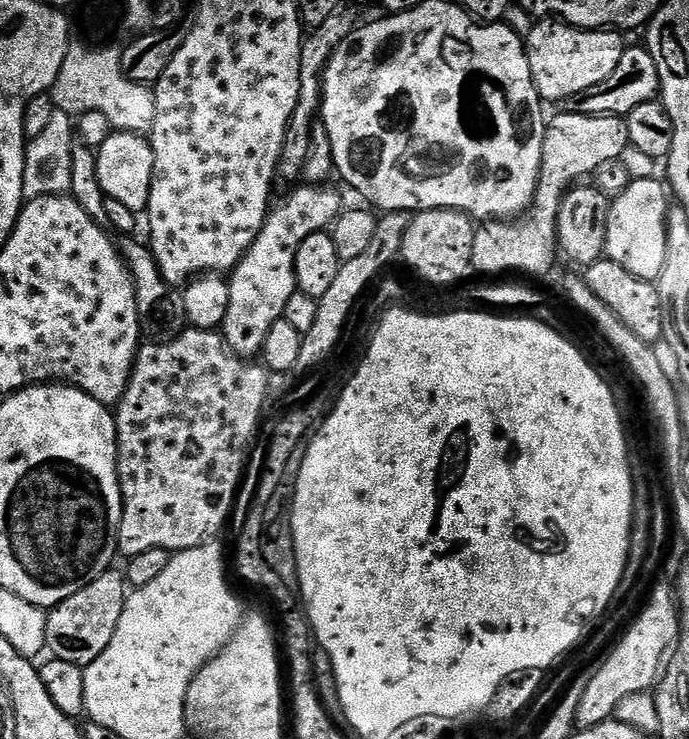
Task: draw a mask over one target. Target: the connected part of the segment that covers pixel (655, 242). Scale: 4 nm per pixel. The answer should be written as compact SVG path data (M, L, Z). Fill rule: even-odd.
M659 179L633 180L610 203L604 256L630 270L634 278L656 282L666 264L667 218L670 192Z

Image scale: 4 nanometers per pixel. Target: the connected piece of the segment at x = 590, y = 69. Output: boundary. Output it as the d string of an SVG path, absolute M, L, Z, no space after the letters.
M559 18L537 19L526 38L526 51L541 101L563 102L574 98L574 94L582 94L582 90L590 90L590 86L598 86L598 82L606 82L618 62L622 62L626 41L619 35L623 36L616 30L576 28Z

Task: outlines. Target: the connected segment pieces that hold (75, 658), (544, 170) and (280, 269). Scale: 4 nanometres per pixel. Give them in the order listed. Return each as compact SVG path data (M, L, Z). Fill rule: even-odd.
M109 570L94 578L94 582L82 586L78 594L70 594L70 598L47 613L44 644L55 659L87 666L106 650L106 646L110 646L110 638L114 638L114 630L118 630L118 618L122 618L129 594L125 573L116 571Z
M561 111L560 116L556 116L547 121L544 130L544 141L542 142L542 166L540 167L540 180L536 184L536 196L532 200L532 207L523 213L519 218L509 218L507 220L490 220L483 226L476 228L476 237L474 238L474 250L472 251L472 267L478 273L480 272L529 272L532 276L544 276L552 268L556 256L558 260L558 249L556 246L556 223L558 222L558 210L562 204L562 198L583 176L591 177L598 170L598 166L602 166L602 162L610 162L611 160L619 160L622 150L630 147L628 142L628 126L627 123L619 116L587 116L581 112L565 112Z
M332 186L296 187L300 188L294 189L277 208L275 205L269 211L262 230L230 273L230 310L226 310L222 335L228 351L237 356L256 358L261 355L270 326L284 318L290 294L298 291L294 270L298 246L302 246L310 234L325 231L342 211L339 194L328 188Z

